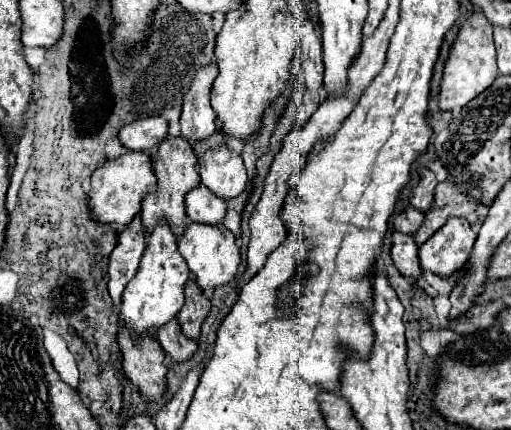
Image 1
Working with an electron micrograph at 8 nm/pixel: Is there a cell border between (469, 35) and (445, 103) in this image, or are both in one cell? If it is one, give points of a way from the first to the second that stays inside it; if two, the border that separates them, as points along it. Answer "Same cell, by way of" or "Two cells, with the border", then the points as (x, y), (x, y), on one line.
Same cell, by way of (477, 49), (456, 101)

